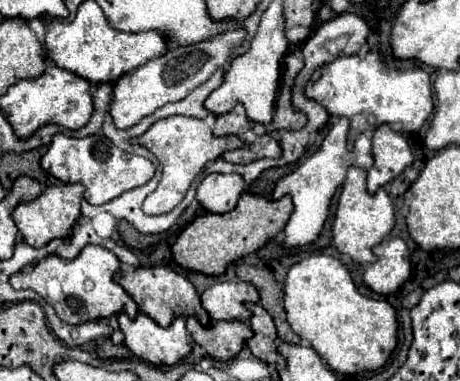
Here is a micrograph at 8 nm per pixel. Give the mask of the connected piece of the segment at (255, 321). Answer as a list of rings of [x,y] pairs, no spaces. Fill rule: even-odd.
[[[260,304],[252,306],[250,328],[252,328],[254,336],[250,340],[246,340],[246,346],[250,348],[250,352],[256,358],[260,358],[260,360],[264,360],[268,364],[274,364],[278,360],[278,352],[276,352],[278,334],[276,334],[272,316]]]

